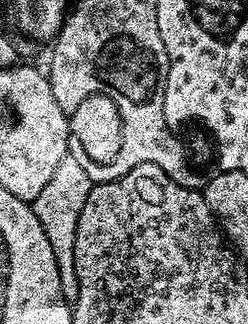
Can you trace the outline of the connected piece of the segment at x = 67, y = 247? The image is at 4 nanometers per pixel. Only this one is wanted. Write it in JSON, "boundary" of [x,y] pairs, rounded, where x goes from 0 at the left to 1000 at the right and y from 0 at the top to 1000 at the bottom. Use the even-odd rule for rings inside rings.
{"boundary":[[[274,478],[230,503],[230,528],[214,528],[198,565],[165,586],[165,602],[133,623],[133,642],[181,725],[198,738],[198,762],[214,762],[214,799],[230,812],[238,870],[254,917],[274,935],[310,923],[310,849],[294,824],[294,738],[310,738],[310,676],[327,676],[327,639],[343,639],[343,614],[359,614],[371,577],[359,540],[327,519],[327,503]]]}

